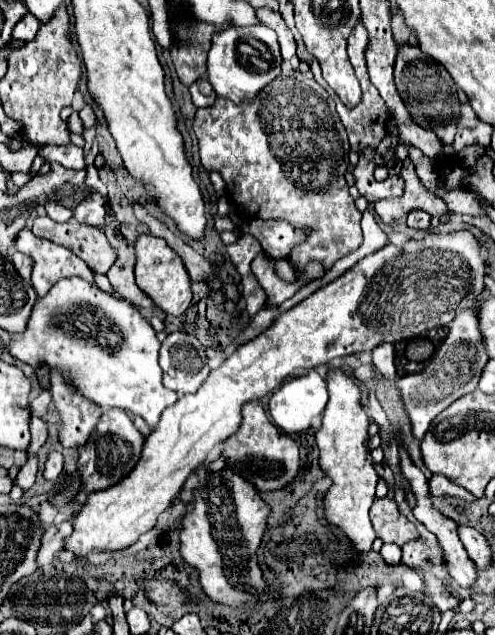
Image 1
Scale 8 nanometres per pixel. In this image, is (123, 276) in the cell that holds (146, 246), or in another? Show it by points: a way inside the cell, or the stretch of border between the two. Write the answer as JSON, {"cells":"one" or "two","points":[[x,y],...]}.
{"cells":"two","points":[[134,247],[136,252],[136,264],[134,265],[135,280],[137,286],[149,298],[153,299],[155,310]]}

